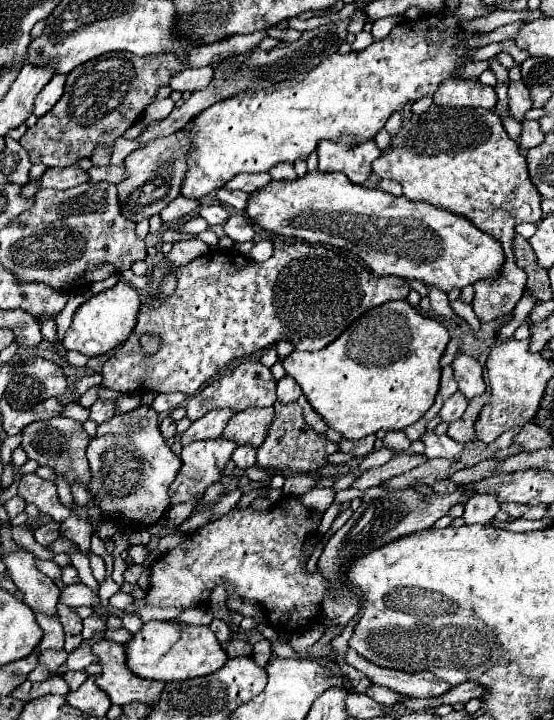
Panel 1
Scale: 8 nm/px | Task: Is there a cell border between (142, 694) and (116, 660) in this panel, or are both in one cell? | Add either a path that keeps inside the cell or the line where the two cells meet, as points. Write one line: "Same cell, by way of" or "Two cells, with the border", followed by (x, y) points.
Same cell, by way of (142, 690), (130, 687)

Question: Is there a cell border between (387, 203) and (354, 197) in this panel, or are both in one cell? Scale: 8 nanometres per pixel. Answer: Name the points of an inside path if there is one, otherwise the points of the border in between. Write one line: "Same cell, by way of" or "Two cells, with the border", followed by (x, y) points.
Same cell, by way of (371, 200)

